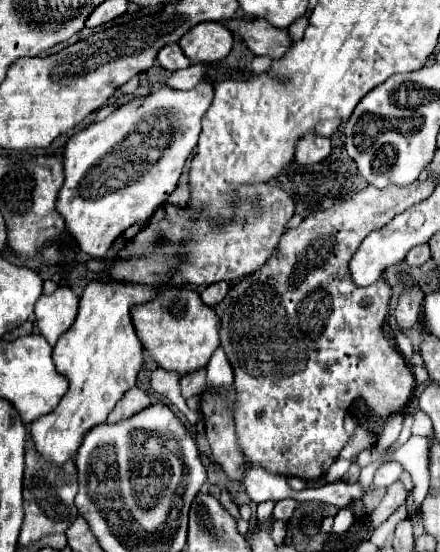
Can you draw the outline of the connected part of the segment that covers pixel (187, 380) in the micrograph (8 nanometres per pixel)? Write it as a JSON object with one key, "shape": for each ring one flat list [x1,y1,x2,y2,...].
{"shape":[[206,368,180,378,180,390,182,390,184,400,200,396,204,392,204,388,206,388]]}

